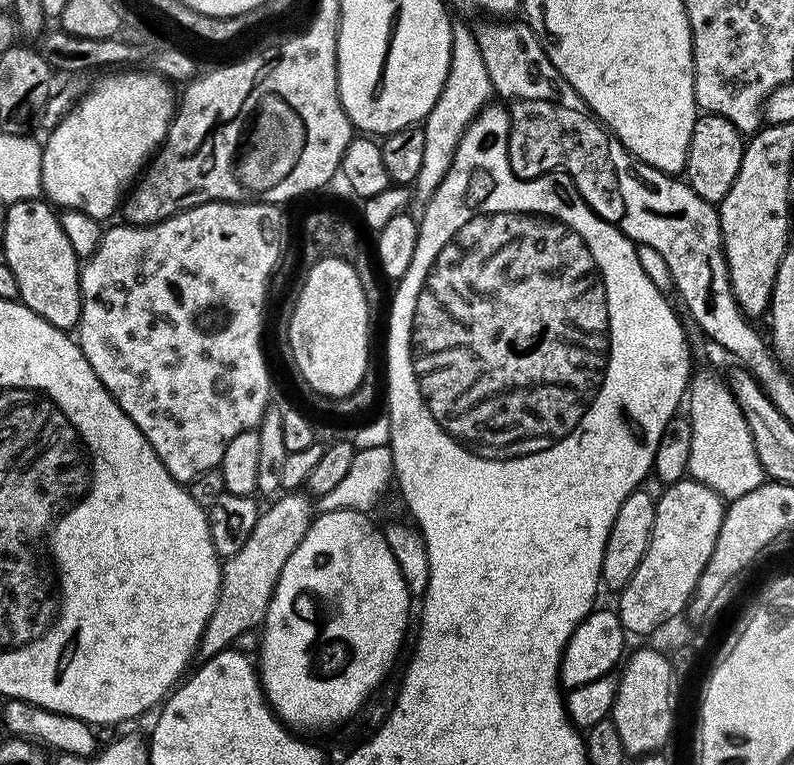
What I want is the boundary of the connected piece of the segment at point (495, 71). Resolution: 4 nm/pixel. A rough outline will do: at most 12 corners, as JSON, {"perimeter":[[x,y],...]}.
{"perimeter":[[524,20],[474,33],[499,99],[584,103]]}

